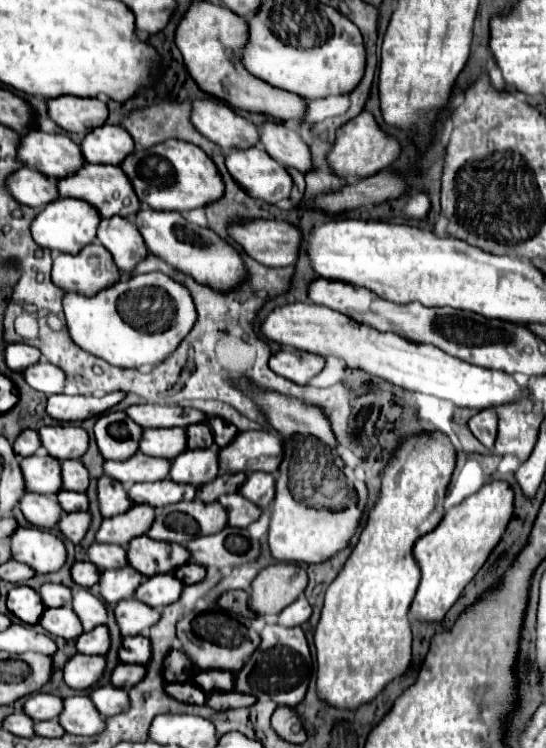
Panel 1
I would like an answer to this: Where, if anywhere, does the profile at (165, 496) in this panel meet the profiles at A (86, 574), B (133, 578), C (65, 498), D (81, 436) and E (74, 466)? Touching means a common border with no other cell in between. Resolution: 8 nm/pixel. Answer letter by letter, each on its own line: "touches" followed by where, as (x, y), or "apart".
A: apart
B: apart
C: apart
D: apart
E: apart

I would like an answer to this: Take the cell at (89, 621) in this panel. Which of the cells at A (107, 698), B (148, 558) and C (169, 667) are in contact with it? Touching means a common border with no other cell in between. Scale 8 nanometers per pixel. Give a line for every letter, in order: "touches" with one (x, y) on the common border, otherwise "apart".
A: apart
B: apart
C: apart

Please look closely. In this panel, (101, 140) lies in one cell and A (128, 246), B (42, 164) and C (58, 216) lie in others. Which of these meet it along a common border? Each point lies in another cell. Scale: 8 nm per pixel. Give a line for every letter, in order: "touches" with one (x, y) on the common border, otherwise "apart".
A: apart
B: touches (81, 154)
C: apart

